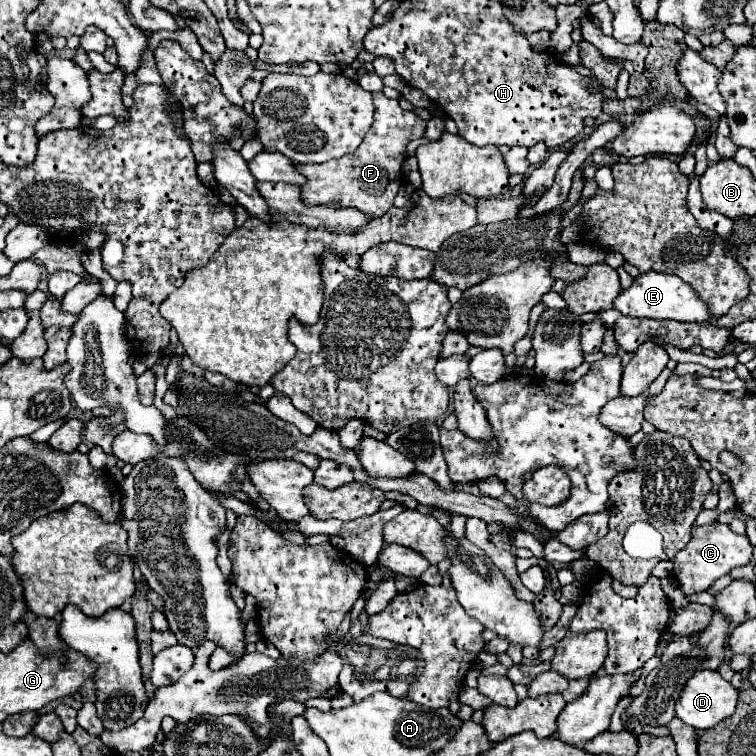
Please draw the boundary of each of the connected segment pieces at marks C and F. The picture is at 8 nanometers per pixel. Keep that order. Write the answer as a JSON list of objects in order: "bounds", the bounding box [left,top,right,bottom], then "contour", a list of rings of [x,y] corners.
[{"bounds":[674,522,754,596],"contour":[[[712,522],[706,526],[692,526],[690,542],[674,556],[674,578],[682,586],[682,590],[690,596],[692,592],[704,592],[710,588],[714,580],[728,574],[736,566],[744,566],[752,560],[754,546],[750,544],[748,536],[738,536],[730,530],[728,524]]]},{"bounds":[298,92,426,218],"contour":[[[382,92],[374,94],[374,106],[374,124],[356,152],[322,164],[298,166],[298,170],[308,178],[308,184],[302,186],[302,196],[308,204],[352,204],[354,208],[362,208],[362,212],[372,212],[374,218],[392,208],[394,198],[404,184],[402,162],[406,160],[406,144],[424,134],[426,122],[414,112],[404,110],[398,100],[386,98]]]}]

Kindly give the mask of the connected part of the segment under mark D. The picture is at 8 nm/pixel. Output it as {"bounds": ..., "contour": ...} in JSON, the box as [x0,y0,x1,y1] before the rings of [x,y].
{"bounds":[676,670,738,730],"contour":[[[700,670],[688,680],[684,690],[680,692],[676,700],[676,716],[692,728],[708,730],[708,728],[714,728],[718,722],[726,720],[728,716],[732,716],[736,710],[736,704],[738,704],[738,690],[730,682],[726,682],[720,676],[720,672]]]}

